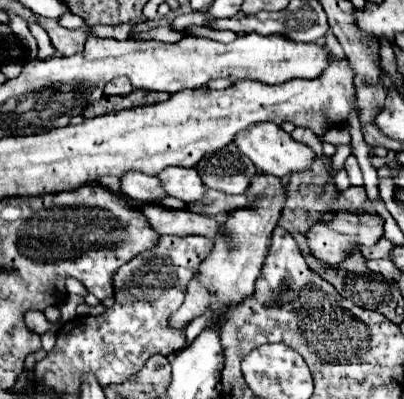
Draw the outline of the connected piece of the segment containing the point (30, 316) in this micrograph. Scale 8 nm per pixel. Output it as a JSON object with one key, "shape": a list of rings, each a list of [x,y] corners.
{"shape":[[[27,311],[25,313],[25,323],[27,323],[27,327],[31,329],[31,331],[35,331],[35,333],[45,333],[45,331],[57,331],[59,327],[57,325],[53,325],[53,323],[49,323],[47,319],[45,319],[45,315],[43,313],[39,313],[39,311]]]}

